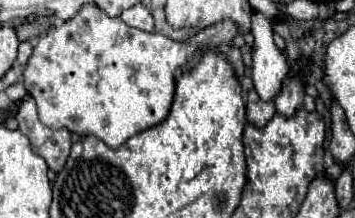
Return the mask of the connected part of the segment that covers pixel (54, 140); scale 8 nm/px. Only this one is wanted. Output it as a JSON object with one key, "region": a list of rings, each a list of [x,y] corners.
{"region":[[[32,97],[22,101],[16,113],[16,121],[18,121],[18,129],[30,139],[32,151],[40,155],[54,173],[60,173],[66,165],[72,147],[70,131],[68,129],[54,131],[42,125],[36,113],[36,101]]]}

